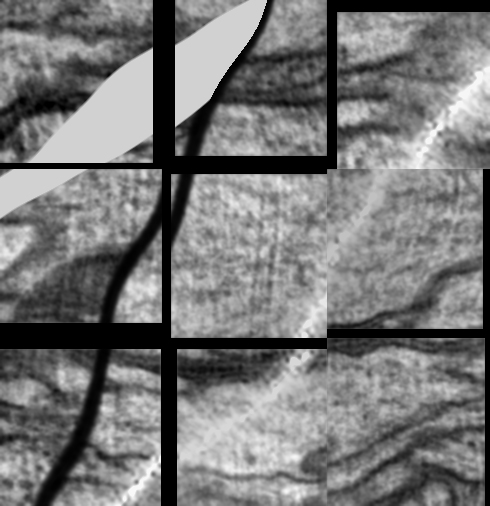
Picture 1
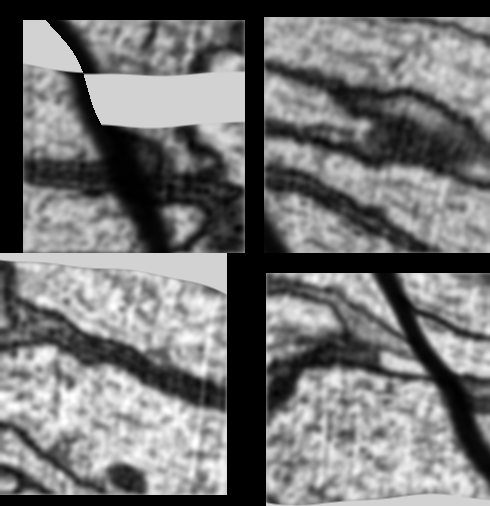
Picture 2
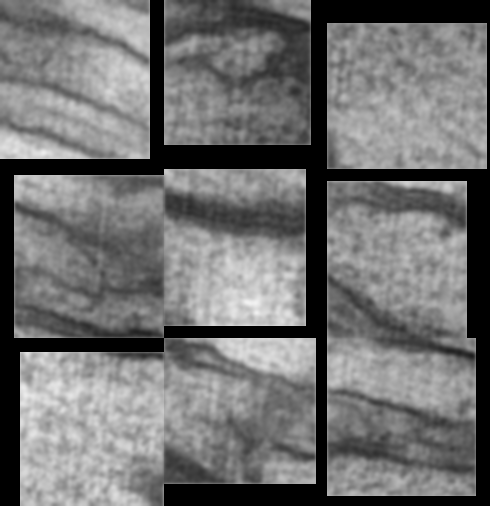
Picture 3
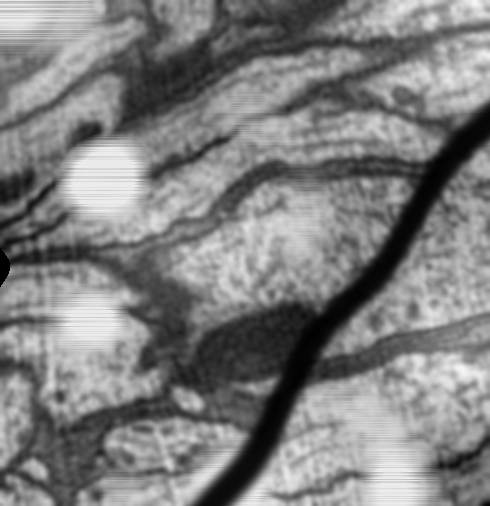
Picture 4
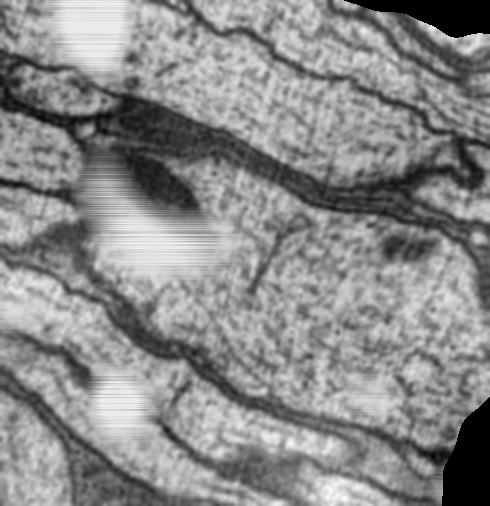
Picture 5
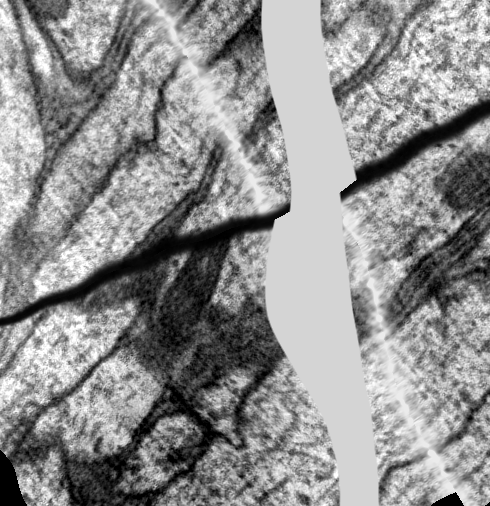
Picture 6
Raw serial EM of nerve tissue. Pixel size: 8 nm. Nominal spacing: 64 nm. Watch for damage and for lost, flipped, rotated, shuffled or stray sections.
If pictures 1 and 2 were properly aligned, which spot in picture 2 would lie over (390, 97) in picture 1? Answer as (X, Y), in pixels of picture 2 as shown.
(396, 355)

